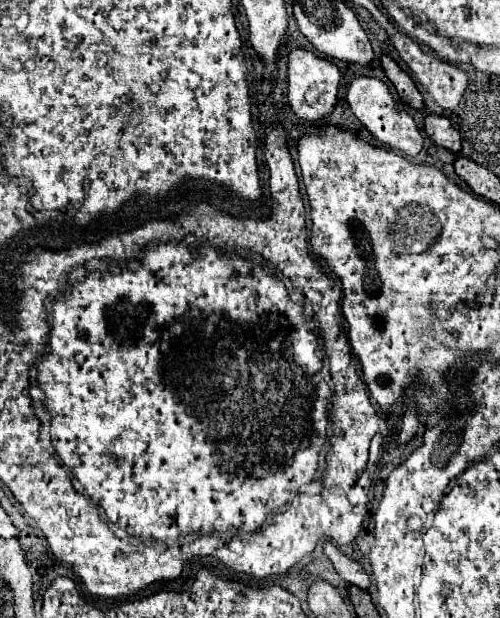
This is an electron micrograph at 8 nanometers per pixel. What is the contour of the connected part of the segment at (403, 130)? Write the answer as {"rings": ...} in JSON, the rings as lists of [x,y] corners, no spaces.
{"rings":[[[356,77],[350,87],[348,87],[348,95],[346,101],[352,109],[352,113],[360,119],[360,123],[372,133],[372,137],[380,143],[388,143],[392,149],[416,157],[422,149],[422,135],[420,129],[416,127],[414,119],[402,109],[400,103],[394,101],[394,97],[390,95],[390,89],[384,81],[380,79],[372,79],[372,77]]]}

